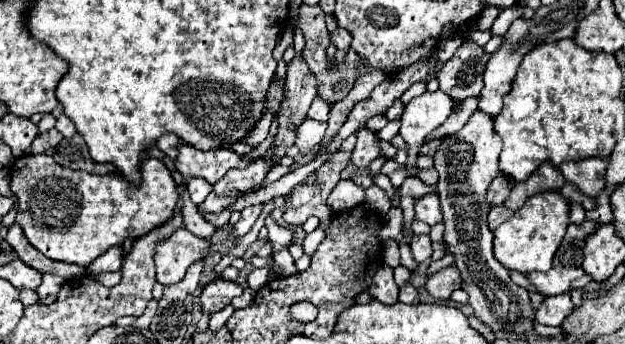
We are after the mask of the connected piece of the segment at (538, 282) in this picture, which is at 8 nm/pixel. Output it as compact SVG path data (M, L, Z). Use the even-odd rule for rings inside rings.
M585 220L583 224L569 224L563 244L553 258L553 268L543 274L539 272L527 274L529 282L535 286L535 290L541 296L555 296L569 292L571 282L585 274L581 268L583 246L585 246L585 238L595 230L595 226L597 224L591 220Z

